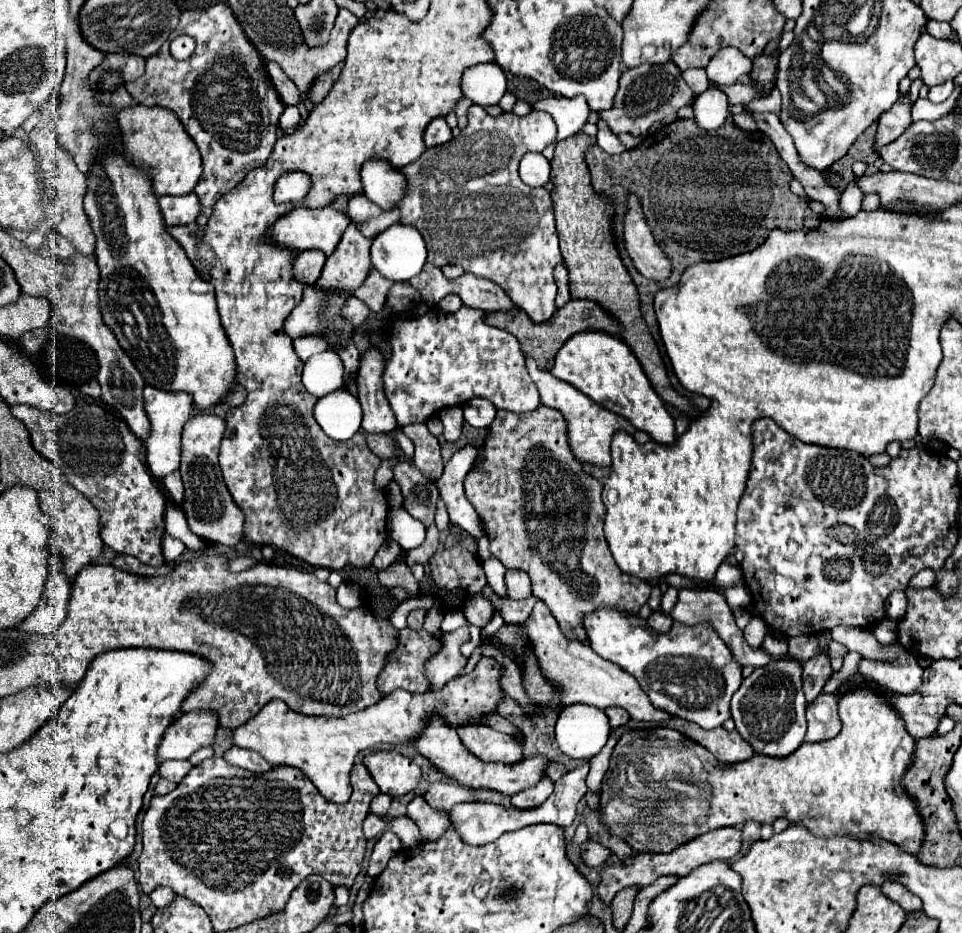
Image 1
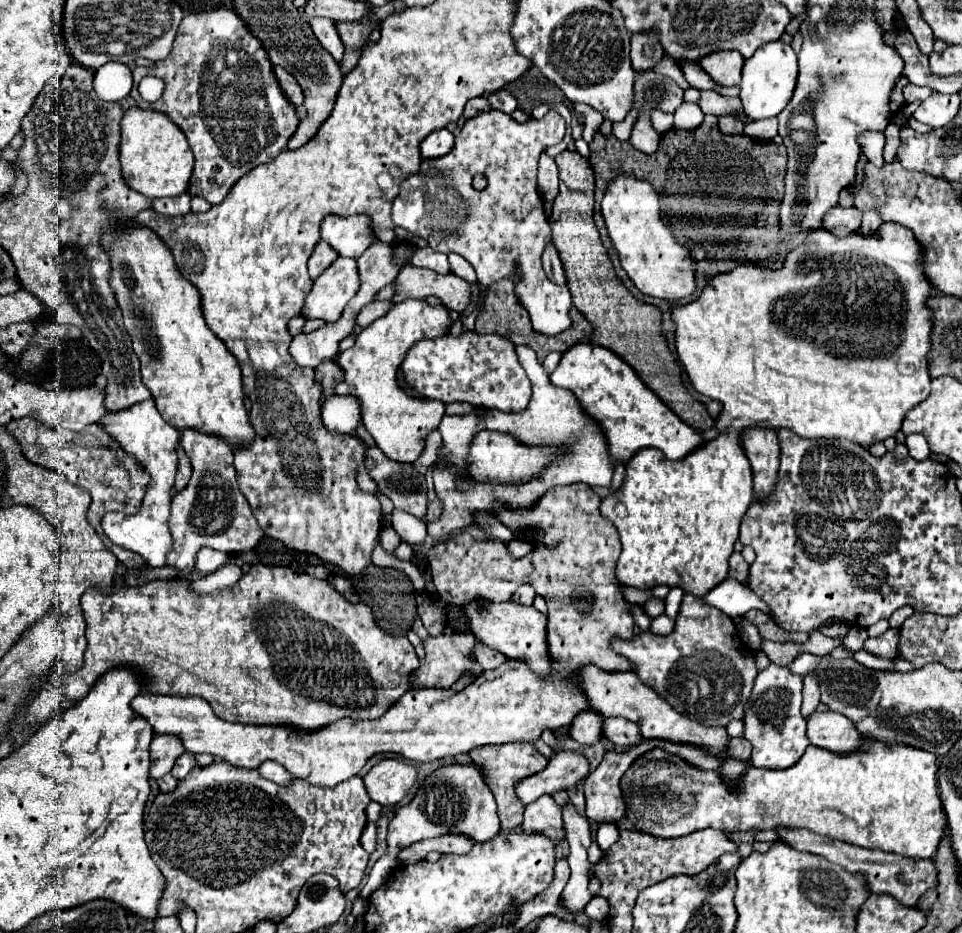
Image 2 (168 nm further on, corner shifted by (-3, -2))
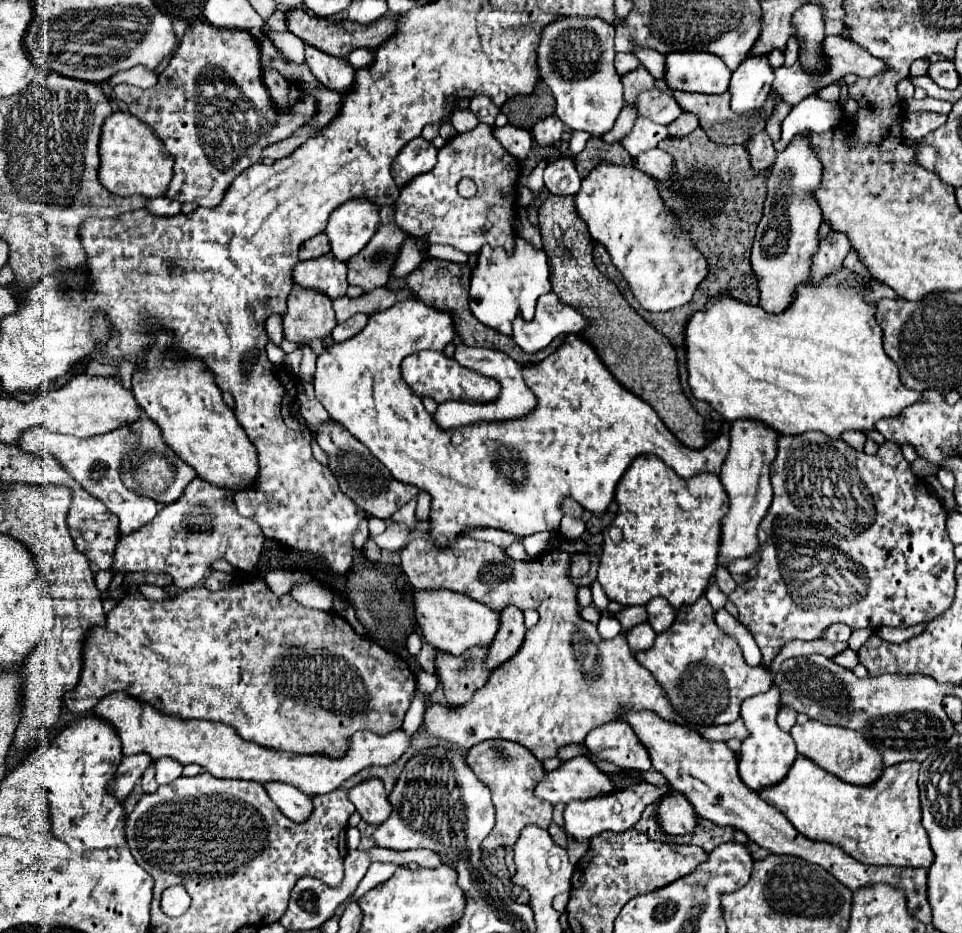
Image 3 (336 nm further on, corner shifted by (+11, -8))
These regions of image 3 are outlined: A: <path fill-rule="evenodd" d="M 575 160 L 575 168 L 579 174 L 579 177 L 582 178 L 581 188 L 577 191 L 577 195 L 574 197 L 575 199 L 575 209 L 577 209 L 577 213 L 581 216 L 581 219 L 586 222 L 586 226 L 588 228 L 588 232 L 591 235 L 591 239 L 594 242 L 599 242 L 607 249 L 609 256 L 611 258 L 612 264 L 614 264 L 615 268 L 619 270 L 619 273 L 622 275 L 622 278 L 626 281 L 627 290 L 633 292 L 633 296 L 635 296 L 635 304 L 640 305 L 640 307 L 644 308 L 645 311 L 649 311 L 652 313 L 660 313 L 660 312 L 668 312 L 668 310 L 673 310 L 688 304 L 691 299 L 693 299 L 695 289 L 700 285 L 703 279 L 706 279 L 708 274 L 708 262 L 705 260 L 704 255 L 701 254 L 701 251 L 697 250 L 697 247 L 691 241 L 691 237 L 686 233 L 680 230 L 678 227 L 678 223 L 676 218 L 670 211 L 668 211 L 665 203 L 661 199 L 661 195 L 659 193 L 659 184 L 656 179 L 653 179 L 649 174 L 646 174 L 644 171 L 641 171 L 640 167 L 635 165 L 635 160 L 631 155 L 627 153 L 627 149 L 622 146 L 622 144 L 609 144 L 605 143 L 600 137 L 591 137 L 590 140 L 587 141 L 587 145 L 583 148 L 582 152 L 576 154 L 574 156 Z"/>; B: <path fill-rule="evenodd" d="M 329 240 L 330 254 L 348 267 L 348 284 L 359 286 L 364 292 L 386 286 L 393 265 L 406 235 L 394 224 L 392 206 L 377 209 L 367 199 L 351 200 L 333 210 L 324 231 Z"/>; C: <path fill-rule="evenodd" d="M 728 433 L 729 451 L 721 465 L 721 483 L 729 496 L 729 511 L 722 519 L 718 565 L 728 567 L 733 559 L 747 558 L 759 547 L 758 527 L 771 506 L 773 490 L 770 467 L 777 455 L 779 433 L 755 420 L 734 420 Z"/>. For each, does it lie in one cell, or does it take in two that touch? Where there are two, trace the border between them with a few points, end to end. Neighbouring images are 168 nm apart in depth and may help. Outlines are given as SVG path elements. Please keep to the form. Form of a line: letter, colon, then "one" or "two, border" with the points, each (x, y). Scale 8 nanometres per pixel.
A: two, border (634, 164), (620, 165), (612, 162), (601, 162), (582, 179)
B: two, border (379, 210), (377, 212), (379, 223), (376, 230), (360, 252), (348, 263)
C: one

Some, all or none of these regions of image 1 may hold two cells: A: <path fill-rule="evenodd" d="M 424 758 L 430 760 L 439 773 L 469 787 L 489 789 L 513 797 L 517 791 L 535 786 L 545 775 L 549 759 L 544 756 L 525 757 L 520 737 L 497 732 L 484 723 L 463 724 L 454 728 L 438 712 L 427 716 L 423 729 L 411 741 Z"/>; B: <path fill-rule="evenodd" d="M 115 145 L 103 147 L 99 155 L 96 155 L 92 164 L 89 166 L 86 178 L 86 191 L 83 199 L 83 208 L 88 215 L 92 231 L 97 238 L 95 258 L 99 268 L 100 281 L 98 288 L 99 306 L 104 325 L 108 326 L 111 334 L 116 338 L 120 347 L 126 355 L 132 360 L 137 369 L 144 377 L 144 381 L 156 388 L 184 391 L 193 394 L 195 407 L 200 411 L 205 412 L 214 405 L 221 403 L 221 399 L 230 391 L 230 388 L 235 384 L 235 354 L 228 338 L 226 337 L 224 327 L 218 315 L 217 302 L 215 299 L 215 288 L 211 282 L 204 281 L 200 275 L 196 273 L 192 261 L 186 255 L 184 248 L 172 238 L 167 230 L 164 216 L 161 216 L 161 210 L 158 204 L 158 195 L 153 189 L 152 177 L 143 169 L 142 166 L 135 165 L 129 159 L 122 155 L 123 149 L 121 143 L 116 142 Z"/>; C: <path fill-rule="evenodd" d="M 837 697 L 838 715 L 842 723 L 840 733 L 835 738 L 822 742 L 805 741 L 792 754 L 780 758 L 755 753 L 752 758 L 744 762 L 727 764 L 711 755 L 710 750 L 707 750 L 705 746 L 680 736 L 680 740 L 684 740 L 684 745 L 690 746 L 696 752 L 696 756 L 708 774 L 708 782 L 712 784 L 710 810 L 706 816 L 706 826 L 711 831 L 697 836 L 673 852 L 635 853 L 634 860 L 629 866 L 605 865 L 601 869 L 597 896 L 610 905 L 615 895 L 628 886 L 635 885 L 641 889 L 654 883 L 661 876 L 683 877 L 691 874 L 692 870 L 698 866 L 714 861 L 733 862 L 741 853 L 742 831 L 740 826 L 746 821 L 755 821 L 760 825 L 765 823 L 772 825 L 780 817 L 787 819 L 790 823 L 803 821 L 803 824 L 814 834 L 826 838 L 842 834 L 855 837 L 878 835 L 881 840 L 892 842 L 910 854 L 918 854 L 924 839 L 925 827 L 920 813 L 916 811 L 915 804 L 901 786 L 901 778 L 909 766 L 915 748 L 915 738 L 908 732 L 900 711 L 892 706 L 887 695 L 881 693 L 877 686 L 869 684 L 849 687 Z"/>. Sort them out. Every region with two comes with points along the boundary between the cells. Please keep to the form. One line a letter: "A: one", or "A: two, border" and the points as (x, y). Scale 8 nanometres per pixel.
A: two, border (455, 728), (461, 743), (482, 761), (514, 763), (525, 758)
B: one
C: two, border (739, 827), (724, 826), (711, 831)

